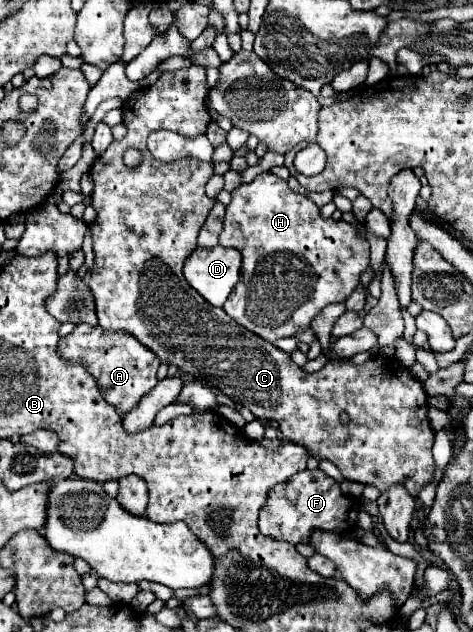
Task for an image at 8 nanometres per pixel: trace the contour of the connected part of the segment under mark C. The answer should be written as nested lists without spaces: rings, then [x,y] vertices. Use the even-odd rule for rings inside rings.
[[[191,65],[187,69],[179,69],[179,71],[165,71],[153,85],[149,87],[143,87],[139,91],[135,91],[129,99],[123,101],[123,125],[127,127],[127,135],[121,139],[121,141],[115,141],[109,145],[109,149],[95,159],[93,167],[91,167],[91,177],[93,177],[93,183],[95,183],[95,189],[93,189],[93,207],[97,211],[97,219],[91,223],[91,233],[93,233],[93,251],[95,251],[95,265],[91,269],[91,277],[89,277],[89,287],[95,295],[95,303],[97,303],[97,317],[99,317],[99,325],[103,329],[111,329],[111,331],[127,331],[131,333],[133,337],[137,337],[143,345],[147,345],[155,355],[159,355],[161,361],[165,363],[173,363],[177,365],[183,373],[191,373],[195,377],[201,377],[201,381],[209,387],[215,387],[219,391],[223,391],[227,397],[231,397],[233,401],[239,401],[241,405],[245,405],[257,419],[261,421],[277,421],[279,423],[279,429],[283,431],[283,437],[287,441],[293,441],[293,443],[299,443],[299,445],[305,445],[309,449],[309,453],[317,459],[317,461],[331,461],[333,465],[339,467],[339,471],[343,473],[343,477],[351,477],[351,481],[357,481],[357,483],[363,483],[363,485],[375,485],[379,491],[387,491],[391,485],[403,485],[411,497],[415,497],[419,493],[421,487],[425,487],[431,477],[433,477],[433,471],[435,471],[435,463],[433,463],[433,455],[431,455],[431,447],[433,447],[433,439],[435,439],[435,433],[429,425],[429,419],[427,419],[427,393],[423,389],[423,385],[411,375],[411,371],[407,367],[403,367],[399,361],[395,361],[393,357],[385,357],[385,355],[375,355],[371,359],[367,359],[363,365],[353,365],[351,361],[330,360],[315,373],[305,373],[301,367],[297,367],[289,355],[281,349],[277,349],[273,343],[267,343],[263,341],[261,337],[249,333],[247,329],[243,329],[235,319],[231,319],[223,309],[219,307],[213,307],[213,305],[207,305],[207,301],[203,301],[203,297],[199,297],[199,293],[195,293],[195,289],[191,289],[191,285],[187,285],[185,277],[183,277],[183,261],[191,255],[191,249],[197,247],[197,235],[199,235],[199,229],[203,225],[203,221],[207,219],[211,207],[215,205],[215,199],[209,199],[205,195],[205,183],[213,177],[213,163],[209,161],[199,161],[195,157],[183,157],[183,159],[177,159],[177,161],[171,161],[171,163],[163,163],[163,161],[157,161],[153,159],[153,155],[149,153],[149,149],[145,147],[147,143],[147,137],[151,131],[159,131],[159,129],[169,129],[169,131],[175,131],[183,137],[197,137],[197,135],[203,135],[211,123],[211,115],[209,115],[209,109],[205,105],[205,99],[207,99],[207,93],[209,93],[209,85],[207,85],[207,77],[205,77],[205,69],[203,67],[197,67],[197,65]],[[129,147],[139,147],[141,153],[143,153],[143,163],[135,169],[127,169],[123,165],[123,153],[125,149]],[[341,413],[347,413],[349,415],[349,423],[341,423],[339,417]]]

